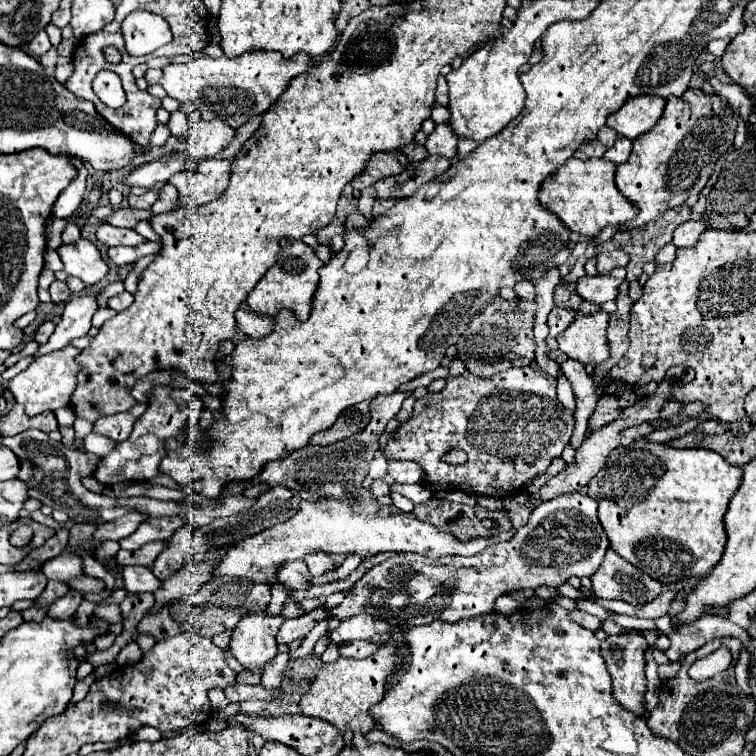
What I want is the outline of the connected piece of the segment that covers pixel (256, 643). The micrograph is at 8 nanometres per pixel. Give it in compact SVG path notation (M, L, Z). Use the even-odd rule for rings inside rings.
M256 613L246 615L234 627L230 651L246 671L264 671L266 663L270 663L278 655L276 631L282 623L282 615L268 617L266 613Z

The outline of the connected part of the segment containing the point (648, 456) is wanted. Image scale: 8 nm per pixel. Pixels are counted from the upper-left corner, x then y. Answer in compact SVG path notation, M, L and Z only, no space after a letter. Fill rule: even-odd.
M638 439L638 441L632 441L628 447L620 445L612 451L612 455L608 455L606 459L606 465L604 469L598 471L598 475L588 483L588 495L592 499L598 501L598 519L608 535L608 541L610 541L610 547L624 559L628 559L632 565L636 565L638 569L642 569L644 573L652 575L656 581L660 583L676 583L676 581L684 581L690 577L706 577L714 565L722 559L722 553L724 553L724 547L726 547L726 531L724 531L724 515L728 511L728 503L732 499L732 495L736 493L736 489L740 487L740 481L742 481L742 469L736 467L736 465L730 465L726 463L726 459L714 451L708 451L708 449L674 449L674 447L668 447L664 443L648 443L644 439Z

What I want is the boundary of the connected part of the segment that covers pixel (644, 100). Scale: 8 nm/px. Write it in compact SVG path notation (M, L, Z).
M638 95L628 99L616 113L612 113L606 125L622 137L636 139L656 125L664 113L664 107L666 101L656 95Z

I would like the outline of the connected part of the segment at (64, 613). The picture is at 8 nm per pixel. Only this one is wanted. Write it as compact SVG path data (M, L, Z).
M70 591L68 595L56 599L56 601L48 607L46 615L48 615L50 619L68 619L68 617L72 617L72 615L76 613L76 609L78 609L80 603L82 603L82 595L76 593L76 591Z

